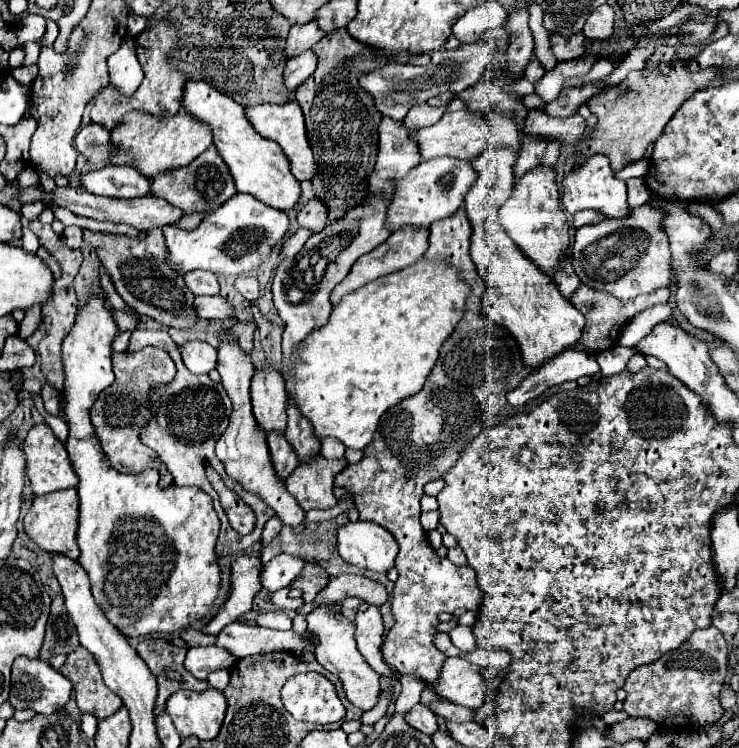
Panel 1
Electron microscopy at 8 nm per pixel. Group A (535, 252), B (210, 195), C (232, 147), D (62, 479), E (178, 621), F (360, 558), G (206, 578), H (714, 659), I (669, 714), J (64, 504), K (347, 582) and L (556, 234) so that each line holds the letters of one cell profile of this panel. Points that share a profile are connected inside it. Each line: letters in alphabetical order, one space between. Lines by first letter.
A L
B
C
D
E G
F
H I
J
K

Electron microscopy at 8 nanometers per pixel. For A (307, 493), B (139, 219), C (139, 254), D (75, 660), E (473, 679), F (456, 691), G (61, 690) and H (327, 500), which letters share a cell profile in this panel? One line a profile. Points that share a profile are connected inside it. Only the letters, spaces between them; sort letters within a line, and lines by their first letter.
A H
B
C
D
E F
G

